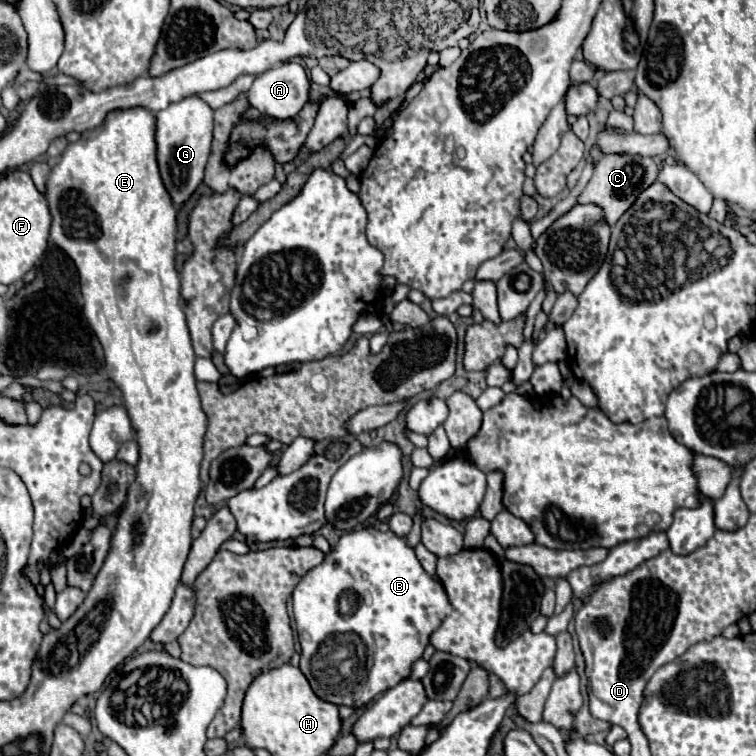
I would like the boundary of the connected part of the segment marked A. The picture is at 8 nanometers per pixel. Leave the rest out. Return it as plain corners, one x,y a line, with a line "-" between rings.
282,62
274,68
262,72
260,76
256,76
256,80
254,80
252,88
246,92
246,96
248,96
250,106
254,106
256,110
260,110
266,116
274,116
274,118
282,120
282,118
290,118
302,110
302,106
310,98
310,82
308,82
306,70
300,64

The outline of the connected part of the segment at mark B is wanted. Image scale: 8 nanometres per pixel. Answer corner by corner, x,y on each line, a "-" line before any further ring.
376,528
344,532
338,542
330,546
324,562
312,568
296,584
292,606
302,646
300,670
308,678
312,690
326,702
356,708
406,680
412,664
430,644
430,632
434,632
434,628
438,628
438,624
450,614
446,590
424,572
406,538
396,536
392,530
380,532

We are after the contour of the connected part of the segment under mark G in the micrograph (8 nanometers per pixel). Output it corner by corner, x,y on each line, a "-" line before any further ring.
188,96
172,102
168,108
156,112
156,144
158,144
158,164
160,174
176,204
186,202
204,178
204,168
212,146
212,118
214,110
200,98

